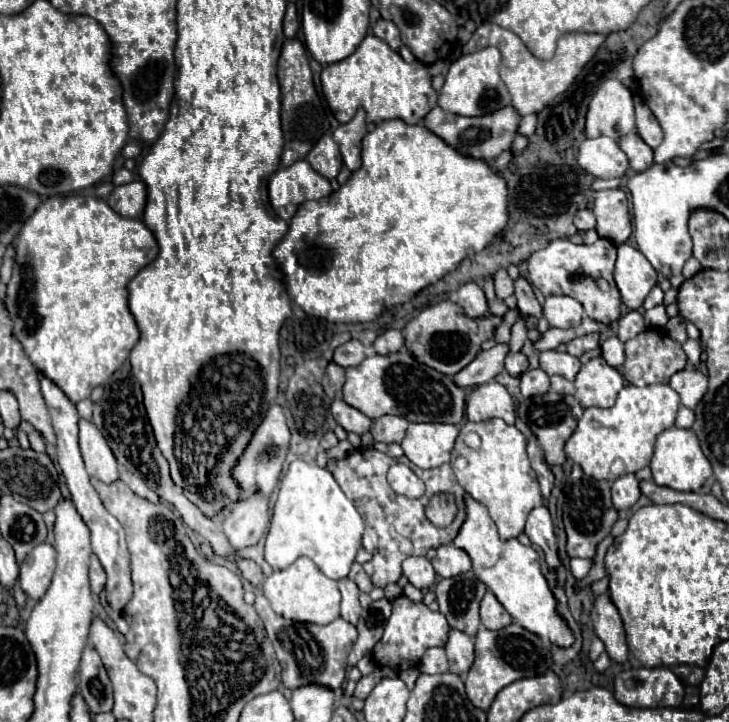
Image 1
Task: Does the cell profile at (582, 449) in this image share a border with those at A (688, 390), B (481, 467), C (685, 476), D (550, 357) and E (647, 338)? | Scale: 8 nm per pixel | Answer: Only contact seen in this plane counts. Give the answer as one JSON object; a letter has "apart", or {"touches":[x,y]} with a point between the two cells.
{"A":{"touches":[675,391]},"B":"apart","C":{"touches":[655,441]},"D":"apart","E":{"touches":[647,385]}}

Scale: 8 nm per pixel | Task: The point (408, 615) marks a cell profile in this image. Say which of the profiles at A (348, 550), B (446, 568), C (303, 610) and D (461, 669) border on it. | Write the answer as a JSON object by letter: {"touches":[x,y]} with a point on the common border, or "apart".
{"A":"apart","B":"apart","C":"apart","D":{"touches":[447,637]}}

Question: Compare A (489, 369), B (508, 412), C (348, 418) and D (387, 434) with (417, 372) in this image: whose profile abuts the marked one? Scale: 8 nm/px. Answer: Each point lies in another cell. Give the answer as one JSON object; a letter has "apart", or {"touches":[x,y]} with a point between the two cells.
{"A":{"touches":[459,385]},"B":{"touches":[465,406]},"C":{"touches":[355,408]},"D":{"touches":[393,415]}}

